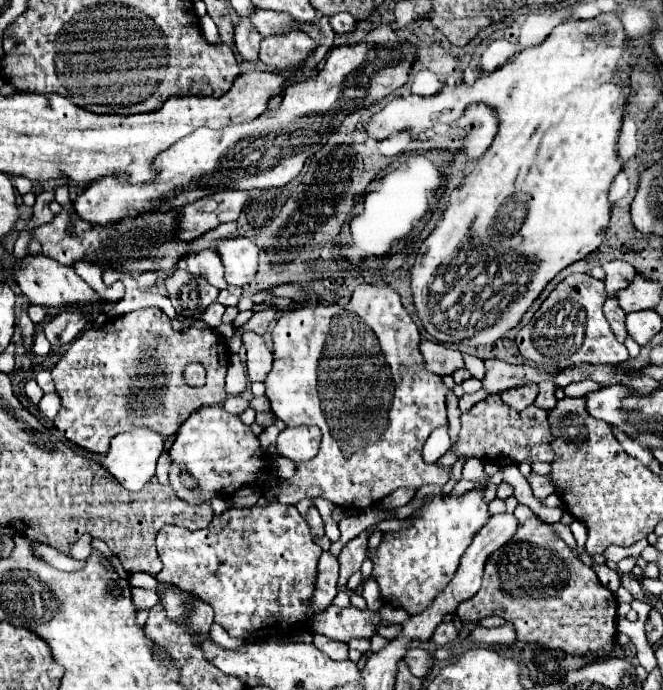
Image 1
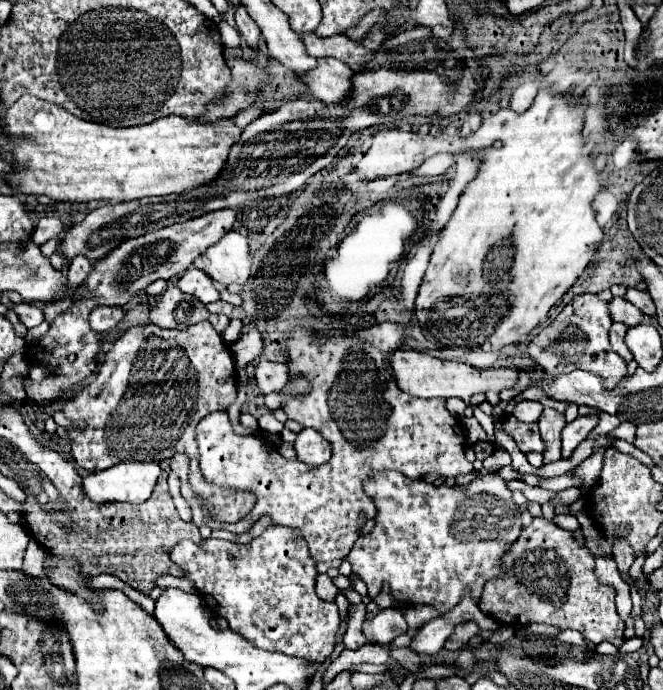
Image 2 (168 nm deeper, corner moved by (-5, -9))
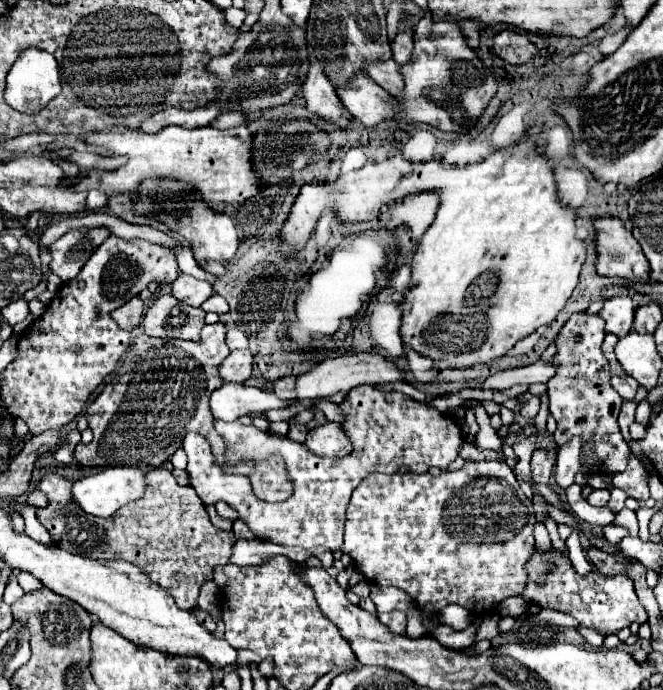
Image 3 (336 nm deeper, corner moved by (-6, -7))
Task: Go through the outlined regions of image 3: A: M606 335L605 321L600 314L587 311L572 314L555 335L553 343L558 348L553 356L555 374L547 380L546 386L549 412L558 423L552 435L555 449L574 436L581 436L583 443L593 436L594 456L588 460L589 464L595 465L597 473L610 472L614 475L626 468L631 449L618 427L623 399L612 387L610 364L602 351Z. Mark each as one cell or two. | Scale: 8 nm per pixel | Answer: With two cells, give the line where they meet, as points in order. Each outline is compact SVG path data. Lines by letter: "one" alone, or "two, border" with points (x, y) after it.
A: one

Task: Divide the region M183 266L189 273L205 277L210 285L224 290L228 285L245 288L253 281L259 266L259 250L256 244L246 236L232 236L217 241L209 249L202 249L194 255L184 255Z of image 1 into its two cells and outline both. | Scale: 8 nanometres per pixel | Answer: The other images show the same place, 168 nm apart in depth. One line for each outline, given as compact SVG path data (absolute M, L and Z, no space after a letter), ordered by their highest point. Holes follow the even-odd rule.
M232 236L213 245L224 264L228 285L245 288L253 281L259 266L259 250L246 236Z
M214 246L202 249L194 255L184 255L183 266L192 275L205 277L205 280L210 285L217 287L218 290L224 290L228 287L224 264L221 264L220 255Z

